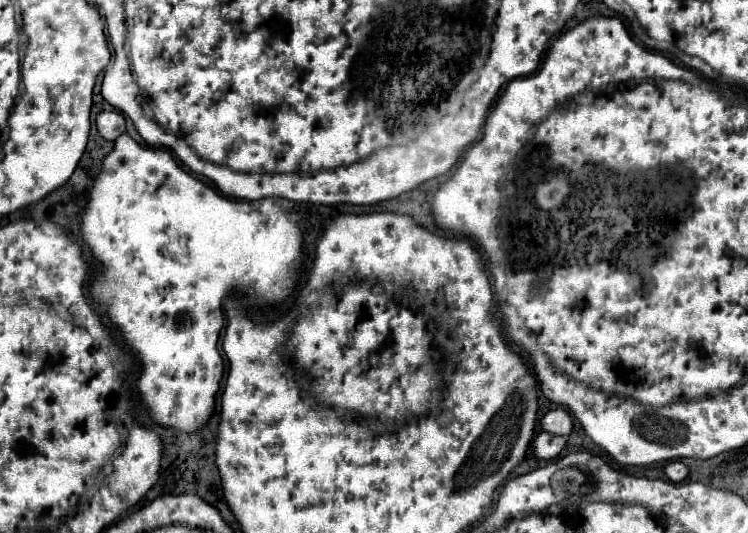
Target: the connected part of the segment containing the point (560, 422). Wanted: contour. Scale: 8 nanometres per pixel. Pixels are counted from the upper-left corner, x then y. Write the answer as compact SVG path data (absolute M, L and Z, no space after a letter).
M550 410L544 418L542 418L542 430L552 432L552 434L560 434L560 436L568 436L574 428L574 422L570 418L570 414L566 410Z

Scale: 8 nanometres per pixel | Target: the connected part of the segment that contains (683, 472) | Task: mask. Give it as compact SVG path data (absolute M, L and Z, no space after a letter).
M674 460L674 462L666 464L664 472L666 472L666 476L670 478L670 482L682 482L682 480L688 476L688 468L686 468L686 464L682 464L680 460Z

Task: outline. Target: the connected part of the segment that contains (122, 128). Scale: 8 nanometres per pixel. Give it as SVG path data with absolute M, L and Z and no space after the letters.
M100 112L96 118L96 128L104 140L116 140L126 132L126 122L120 112Z

